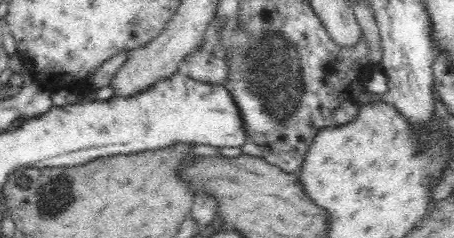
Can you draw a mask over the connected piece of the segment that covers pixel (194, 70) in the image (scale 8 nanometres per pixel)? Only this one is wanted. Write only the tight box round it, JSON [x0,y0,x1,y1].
[187,51,231,87]

